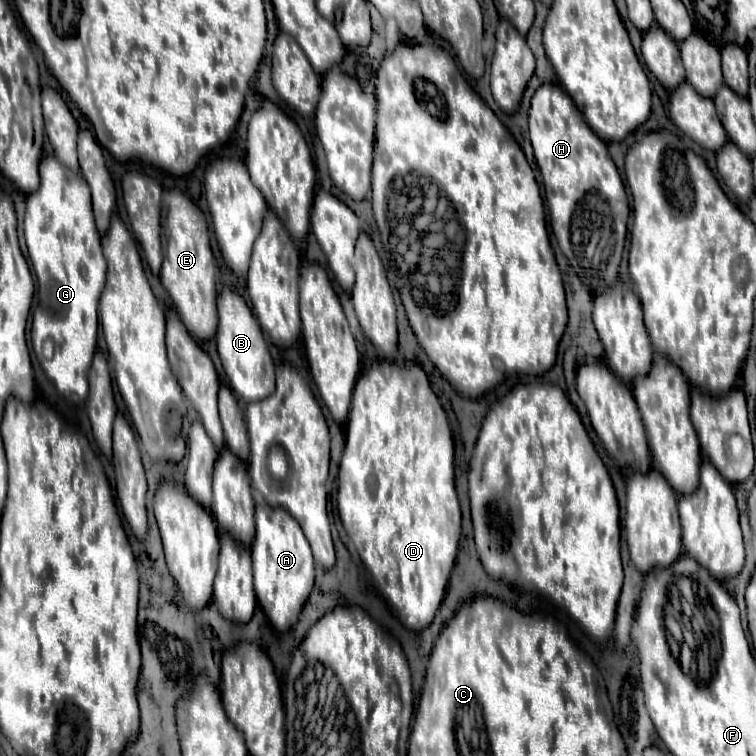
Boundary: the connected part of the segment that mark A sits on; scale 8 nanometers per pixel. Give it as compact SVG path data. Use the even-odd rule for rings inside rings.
M270 505L256 507L256 535L252 543L254 589L258 603L278 631L286 631L298 621L298 613L314 585L314 557L302 527L288 515L274 515Z

